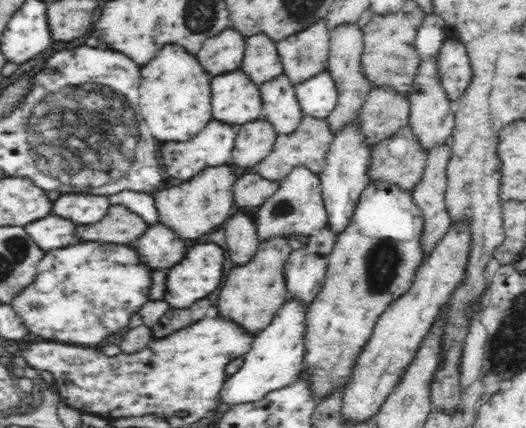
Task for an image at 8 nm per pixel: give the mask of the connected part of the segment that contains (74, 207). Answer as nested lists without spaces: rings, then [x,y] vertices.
[[[63,193],[54,202],[52,212],[62,216],[62,218],[74,220],[78,224],[94,224],[94,222],[98,222],[106,216],[110,205],[108,196],[92,195],[90,193]]]

